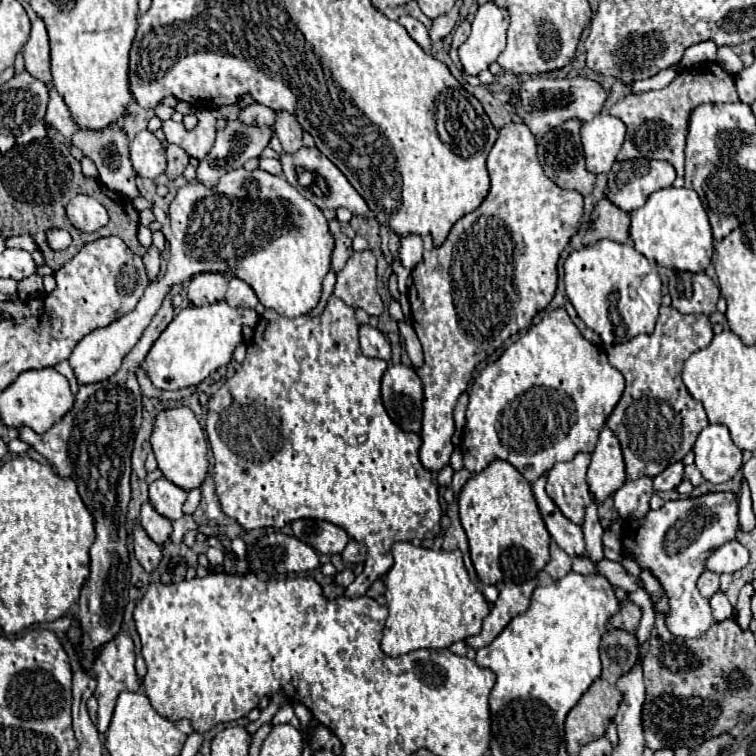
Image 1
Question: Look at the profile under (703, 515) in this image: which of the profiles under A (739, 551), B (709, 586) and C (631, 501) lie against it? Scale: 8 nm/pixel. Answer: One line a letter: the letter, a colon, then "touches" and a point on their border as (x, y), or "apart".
A: touches (716, 550)
B: touches (697, 586)
C: touches (638, 518)

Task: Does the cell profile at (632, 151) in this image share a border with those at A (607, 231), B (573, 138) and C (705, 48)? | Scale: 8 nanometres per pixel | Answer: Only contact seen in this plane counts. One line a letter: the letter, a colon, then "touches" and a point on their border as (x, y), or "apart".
A: apart
B: apart
C: touches (699, 64)

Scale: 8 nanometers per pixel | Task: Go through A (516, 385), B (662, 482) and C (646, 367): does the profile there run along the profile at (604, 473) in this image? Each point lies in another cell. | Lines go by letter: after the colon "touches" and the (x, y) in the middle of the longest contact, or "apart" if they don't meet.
A: touches (597, 440)
B: apart
C: touches (620, 448)

